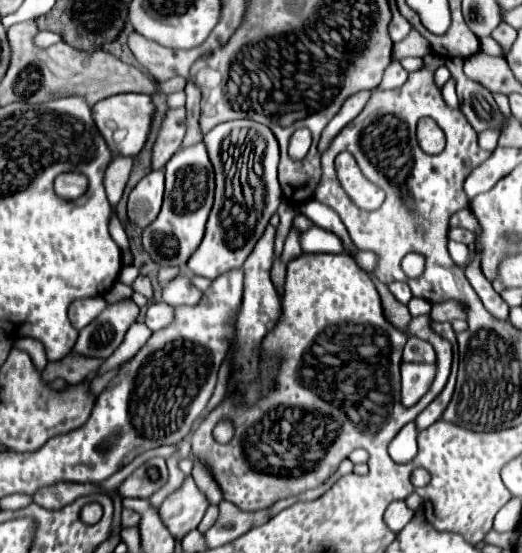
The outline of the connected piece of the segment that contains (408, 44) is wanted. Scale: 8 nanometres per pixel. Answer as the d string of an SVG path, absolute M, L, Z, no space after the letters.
M413 29L401 43L394 44L392 50L392 62L400 62L401 57L405 57L405 55L425 57L429 51L431 51L429 41L427 41L419 31Z

